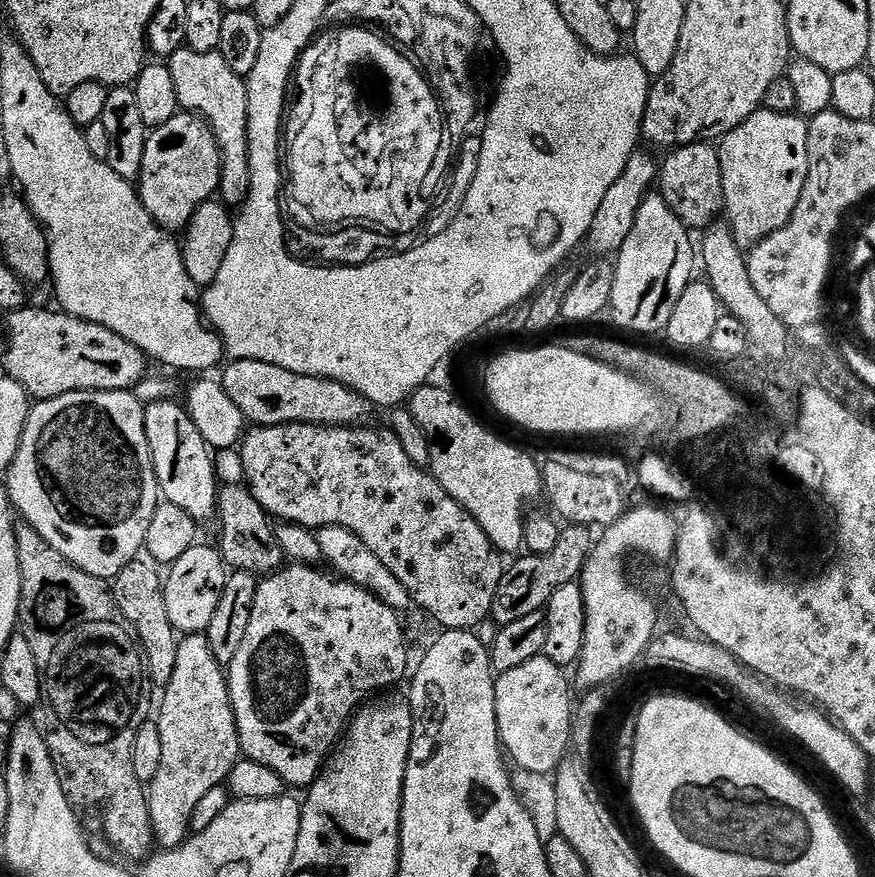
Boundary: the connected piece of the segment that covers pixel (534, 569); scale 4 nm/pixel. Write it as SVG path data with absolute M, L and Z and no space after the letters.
M568 524L561 529L557 545L546 554L519 555L516 558L519 559L505 569L503 578L500 579L490 613L493 622L495 620L496 625L504 627L510 622L518 621L519 618L526 618L529 614L539 612L547 607L554 590L575 583L594 547L592 532L593 529L589 525Z

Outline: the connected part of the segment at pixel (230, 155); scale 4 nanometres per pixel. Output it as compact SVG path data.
M190 47L177 50L167 61L170 74L174 74L174 88L178 90L178 102L181 109L197 113L212 125L212 132L220 147L220 191L219 199L229 206L239 206L248 196L248 175L250 174L250 150L248 149L248 85L245 77L238 73L226 62L219 50L214 52L199 52Z

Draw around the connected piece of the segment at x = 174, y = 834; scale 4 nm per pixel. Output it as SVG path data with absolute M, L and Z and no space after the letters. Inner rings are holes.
M188 634L178 646L178 662L174 662L174 674L163 689L164 697L160 700L158 723L162 730L162 763L158 774L147 785L148 809L152 819L152 834L155 843L161 849L178 848L190 835L194 806L212 788L219 788L225 783L241 760L240 735L232 709L232 699L228 693L228 677L225 665L217 662L204 634Z

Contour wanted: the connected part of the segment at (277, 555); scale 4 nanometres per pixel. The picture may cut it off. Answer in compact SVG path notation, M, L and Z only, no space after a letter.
M225 484L216 498L216 516L220 520L218 551L225 565L238 572L271 574L285 563L286 557L276 537L273 517L254 498L244 484Z

